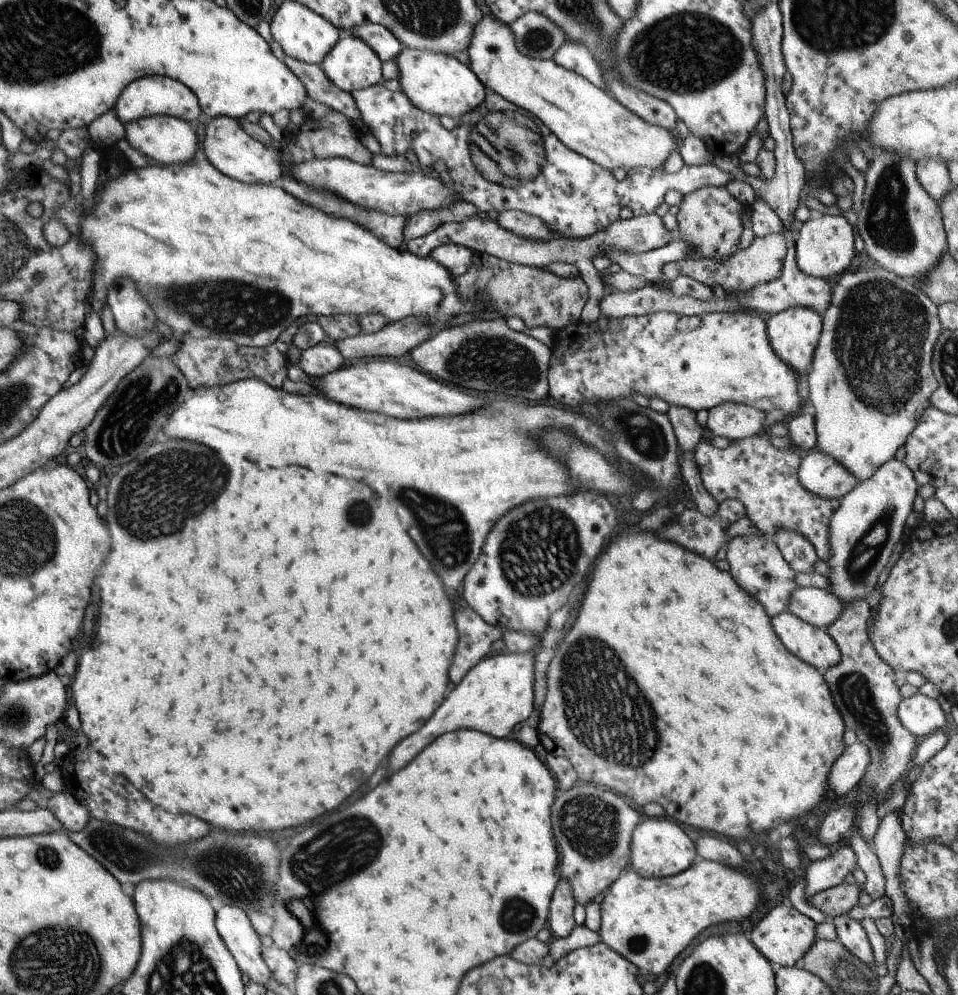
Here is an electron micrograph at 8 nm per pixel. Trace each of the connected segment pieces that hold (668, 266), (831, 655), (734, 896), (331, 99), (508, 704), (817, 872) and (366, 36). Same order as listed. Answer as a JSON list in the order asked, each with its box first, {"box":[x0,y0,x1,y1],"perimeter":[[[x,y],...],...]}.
[{"box":[661,233,785,296],"perimeter":[[[772,233],[763,237],[753,237],[751,245],[744,250],[737,249],[719,263],[709,259],[681,259],[666,263],[662,266],[661,272],[667,282],[675,280],[679,275],[685,275],[706,284],[709,288],[712,288],[712,284],[719,284],[724,294],[732,296],[733,293],[749,290],[753,285],[774,279],[780,273],[785,253],[784,236],[781,233]]]},{"box":[770,610,840,674],"perimeter":[[[787,610],[770,619],[771,628],[792,655],[823,674],[840,661],[840,652],[825,629],[811,626]]]},{"box":[600,858,763,974],"perimeter":[[[697,858],[689,868],[670,877],[643,878],[633,869],[625,868],[608,886],[601,900],[600,942],[634,964],[639,972],[661,974],[701,930],[718,922],[747,918],[763,894],[763,885],[747,872],[717,861]]]},{"box":[283,54,360,123],"perimeter":[[[285,54],[283,64],[299,79],[305,87],[306,96],[309,96],[311,100],[329,106],[333,111],[341,113],[354,123],[360,121],[352,96],[345,91],[339,91],[323,74],[320,65],[308,65]]]},{"box":[387,650,534,772],"perimeter":[[[534,650],[519,654],[498,654],[493,658],[481,659],[449,692],[443,704],[435,710],[431,720],[419,728],[419,732],[403,738],[389,754],[387,768],[391,772],[403,768],[409,758],[413,760],[425,744],[435,740],[445,732],[459,728],[471,728],[497,738],[515,736],[516,729],[528,718],[533,708],[532,658]]]},{"box":[805,845,856,902],"perimeter":[[[850,845],[830,848],[830,853],[825,858],[811,861],[805,867],[805,902],[808,902],[812,894],[843,883],[845,876],[855,868],[856,854]]]},{"box":[351,23,400,62],"perimeter":[[[377,23],[355,25],[351,32],[360,38],[379,57],[381,62],[389,61],[400,51],[400,42],[384,27]]]}]

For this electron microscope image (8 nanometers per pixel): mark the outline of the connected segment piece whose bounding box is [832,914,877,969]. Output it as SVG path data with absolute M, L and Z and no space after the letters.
M845 915L833 918L832 922L836 930L836 940L839 941L853 956L869 968L875 968L872 950L867 940L863 927L858 921L852 920Z

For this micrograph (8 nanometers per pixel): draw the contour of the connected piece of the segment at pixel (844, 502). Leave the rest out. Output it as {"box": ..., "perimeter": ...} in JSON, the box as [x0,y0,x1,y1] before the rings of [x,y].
{"box":[825,457,918,609],"perimeter":[[[891,457],[870,477],[859,481],[840,498],[839,506],[833,511],[828,524],[830,558],[825,562],[831,574],[825,577],[832,584],[832,591],[829,592],[842,602],[843,609],[853,599],[873,603],[871,592],[877,588],[877,576],[885,568],[893,546],[905,537],[903,526],[912,511],[918,487],[907,465]]]}

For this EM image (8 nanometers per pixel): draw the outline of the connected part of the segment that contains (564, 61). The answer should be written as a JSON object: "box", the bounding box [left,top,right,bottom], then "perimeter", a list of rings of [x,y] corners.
{"box":[551,41,609,93],"perimeter":[[[565,41],[553,53],[551,59],[557,66],[579,73],[589,83],[609,93],[606,83],[603,82],[601,69],[585,45]]]}

